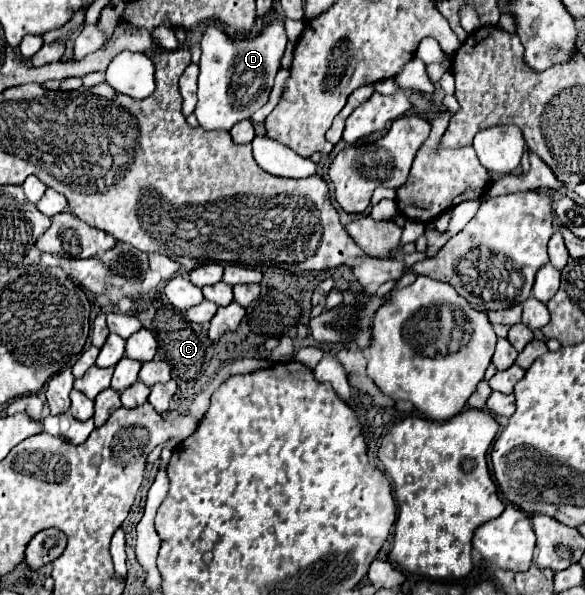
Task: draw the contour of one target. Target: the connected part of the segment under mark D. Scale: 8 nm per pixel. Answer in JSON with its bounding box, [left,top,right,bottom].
[194,20,288,130]

